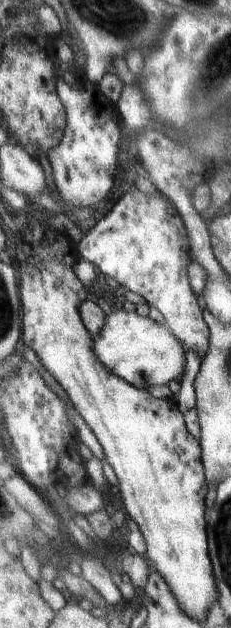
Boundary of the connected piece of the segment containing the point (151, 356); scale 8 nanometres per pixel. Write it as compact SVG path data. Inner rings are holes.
M120 307L110 315L106 315L105 325L100 329L97 339L93 341L94 352L102 366L137 389L147 390L155 385L168 385L170 381L180 381L183 377L186 351L182 348L181 342L174 337L167 326L155 322L149 316L140 316L136 311L128 312Z

